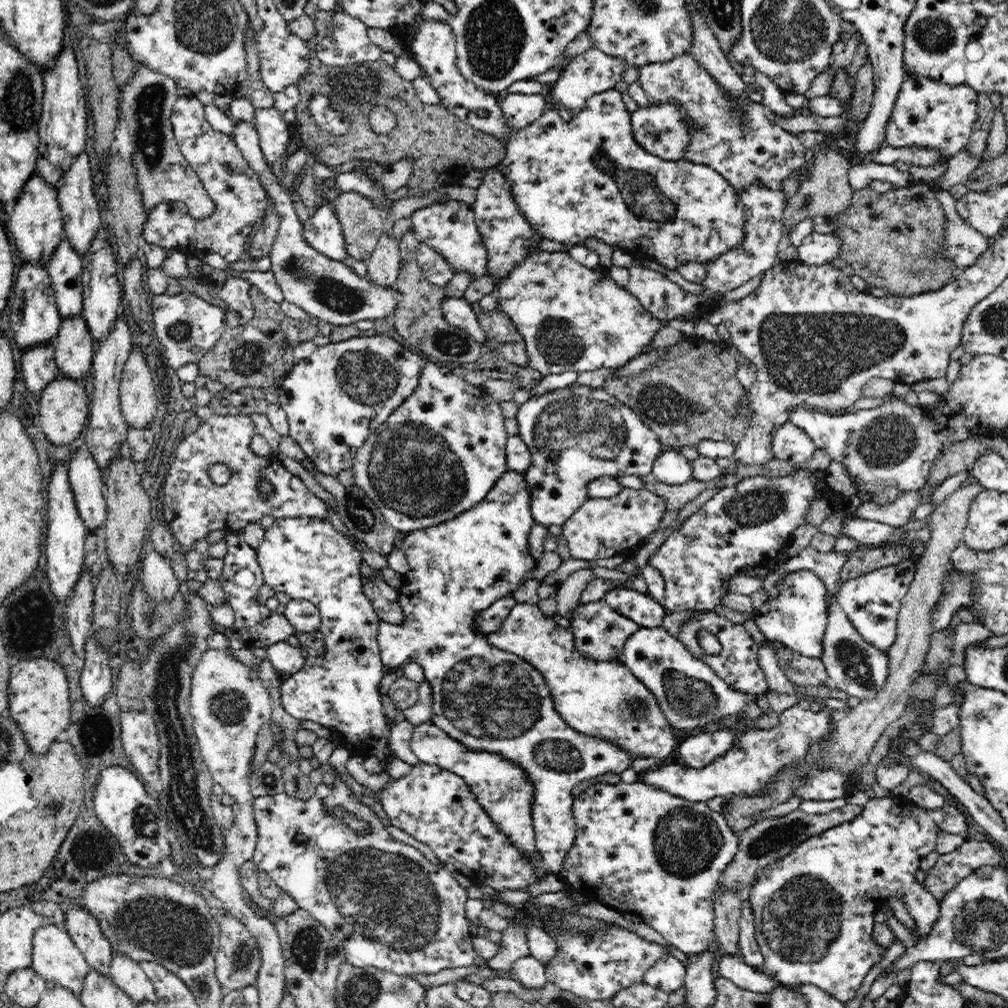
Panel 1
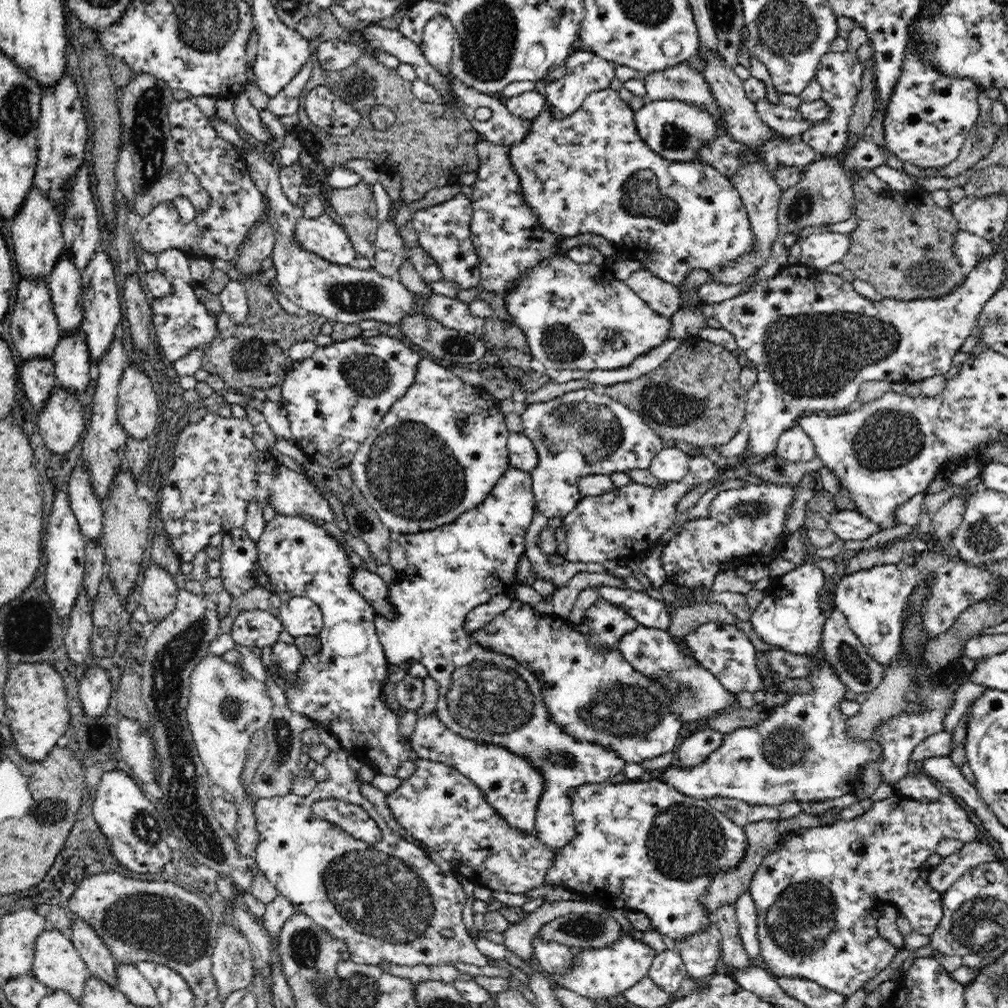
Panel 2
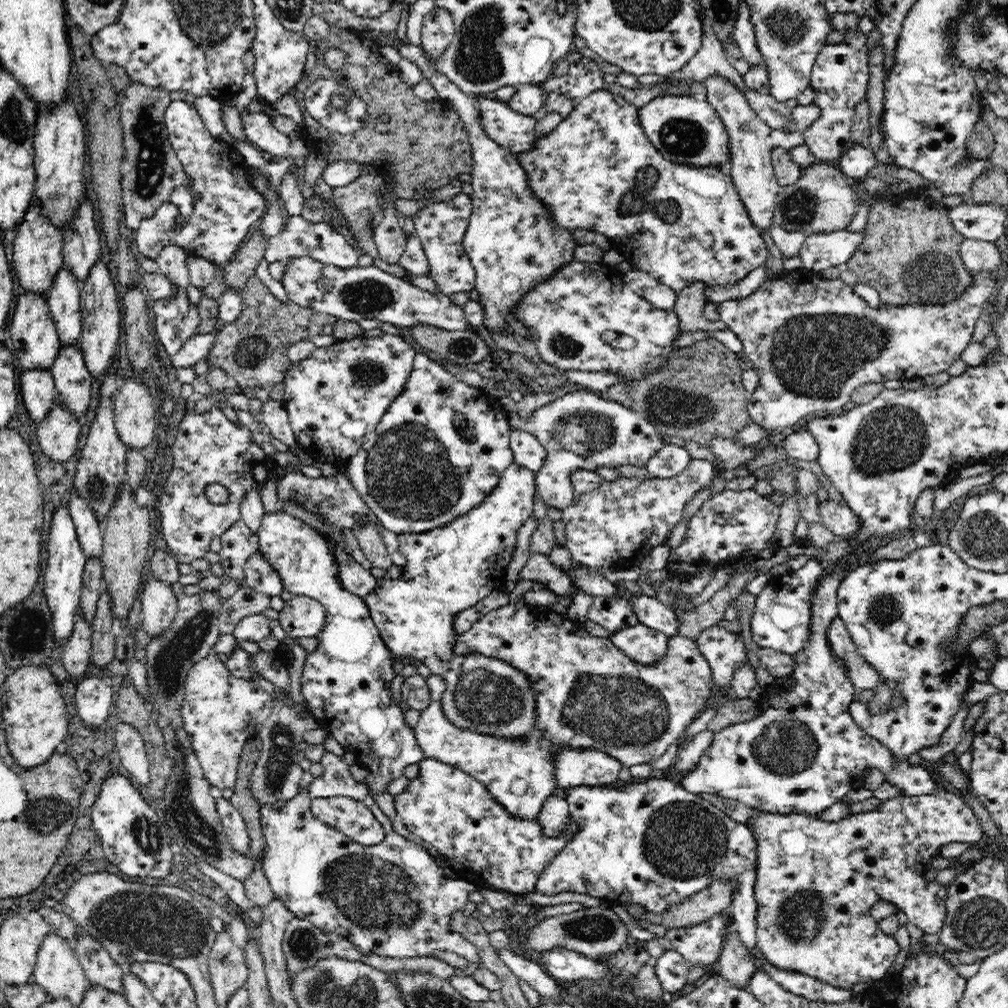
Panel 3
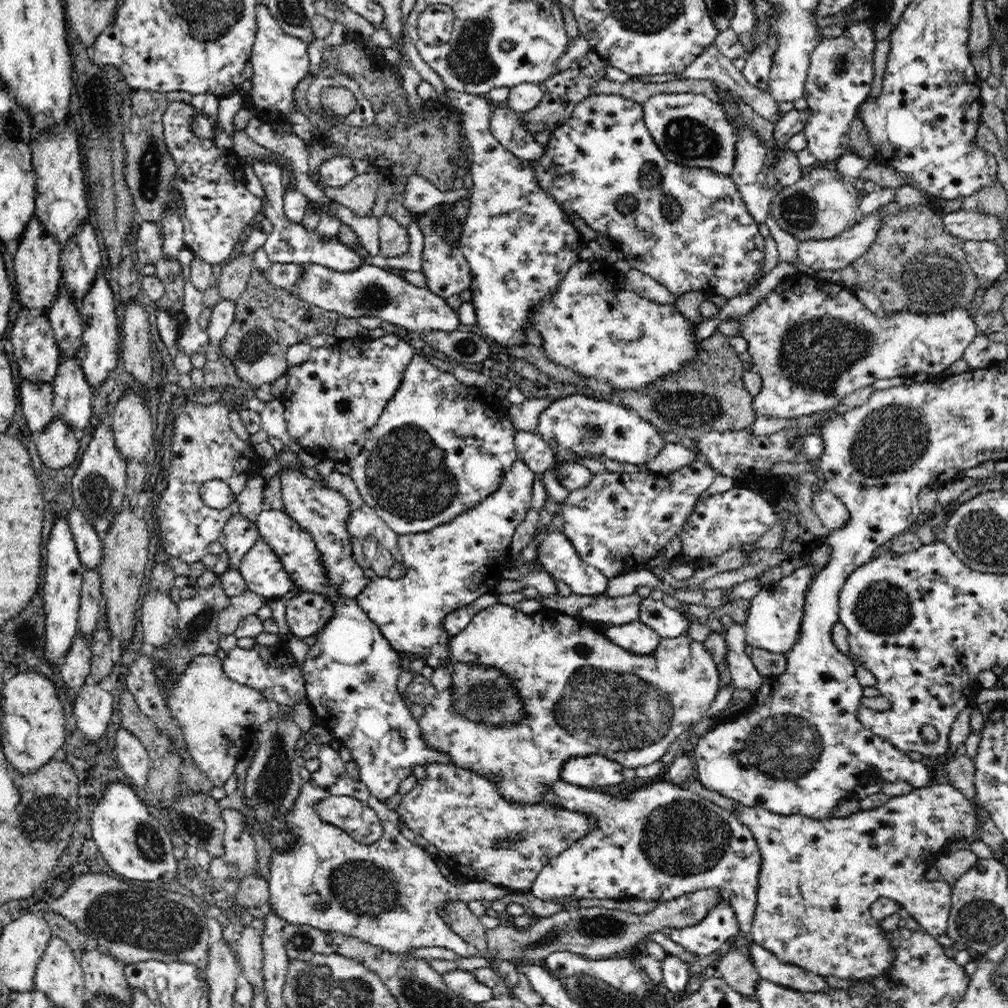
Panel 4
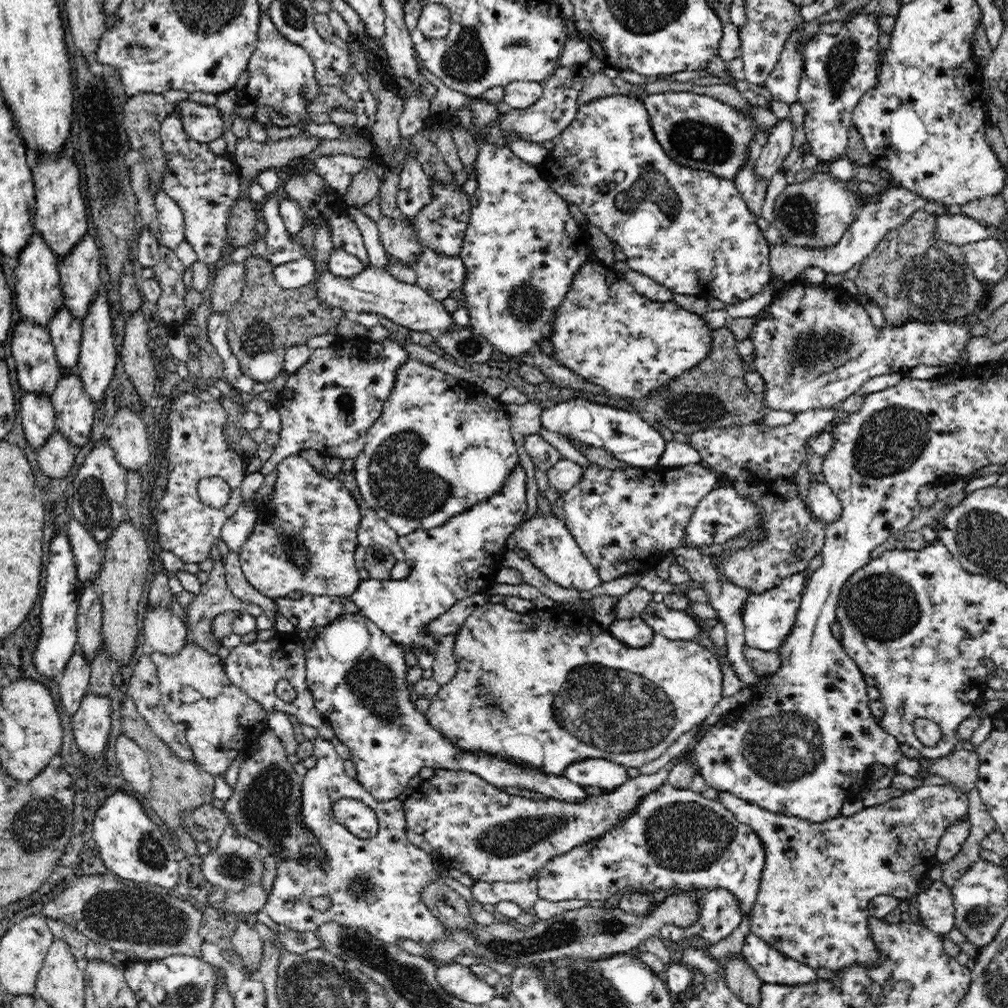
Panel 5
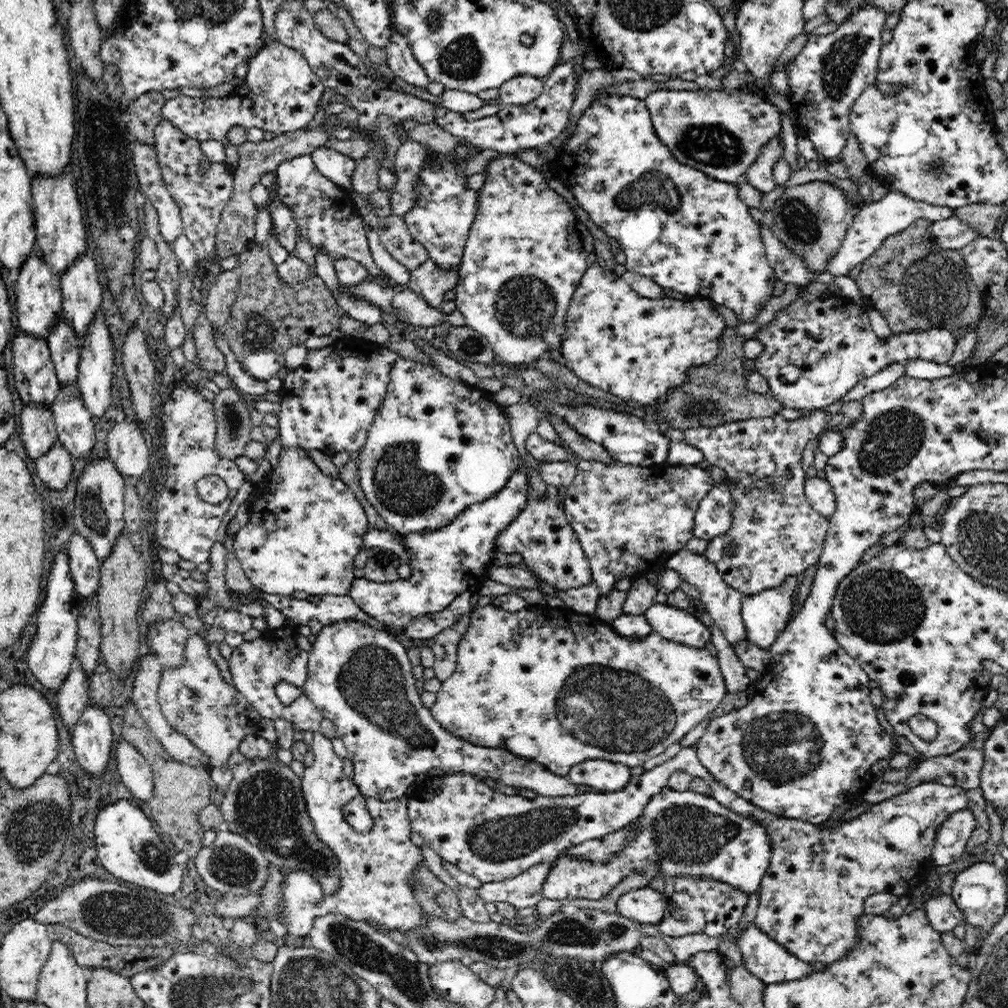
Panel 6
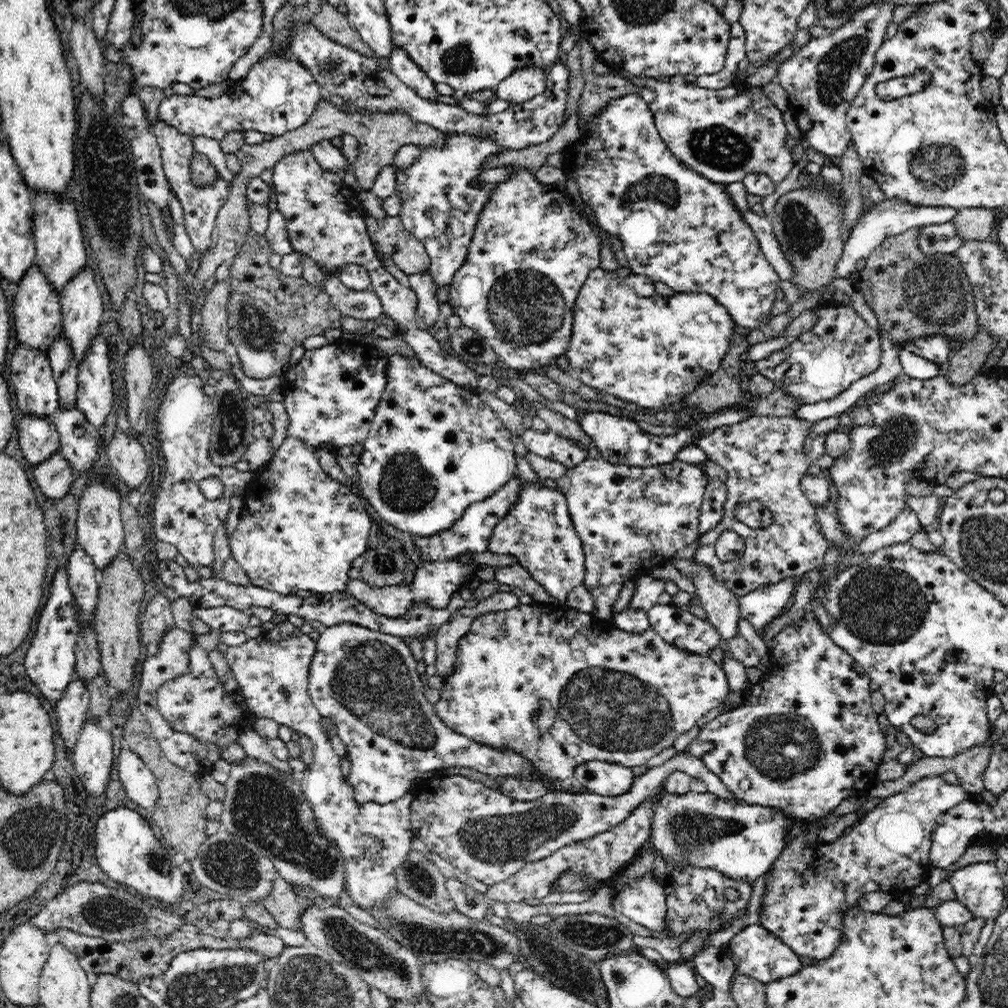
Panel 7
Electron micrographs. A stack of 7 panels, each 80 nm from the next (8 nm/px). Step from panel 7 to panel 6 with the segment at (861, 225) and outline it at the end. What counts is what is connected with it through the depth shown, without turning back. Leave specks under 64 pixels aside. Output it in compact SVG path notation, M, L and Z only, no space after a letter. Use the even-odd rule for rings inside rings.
M904 193L886 194L878 202L861 206L860 212L849 225L839 251L828 262L827 272L834 274L834 276L848 276L854 266L858 266L858 264L862 264L867 258L870 258L889 237L908 229L908 226L914 225L916 221L934 223L944 221L952 216L954 216L954 210L950 209L949 206L912 201L905 197Z

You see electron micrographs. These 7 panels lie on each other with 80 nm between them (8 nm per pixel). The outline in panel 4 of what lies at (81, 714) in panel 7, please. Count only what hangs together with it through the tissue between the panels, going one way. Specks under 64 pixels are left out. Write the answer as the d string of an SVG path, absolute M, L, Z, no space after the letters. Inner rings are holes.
M78 631L69 653L64 656L64 664L60 666L61 677L72 696L78 696L80 687L90 681L91 660L90 645Z

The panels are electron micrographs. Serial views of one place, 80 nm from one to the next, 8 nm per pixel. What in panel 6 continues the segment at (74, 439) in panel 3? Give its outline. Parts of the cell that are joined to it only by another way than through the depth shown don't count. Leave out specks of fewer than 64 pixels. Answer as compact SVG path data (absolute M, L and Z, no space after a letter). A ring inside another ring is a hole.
M59 442L48 449L42 457L38 457L34 464L38 476L48 490L62 490L72 478L72 456L69 456L68 449L64 449Z

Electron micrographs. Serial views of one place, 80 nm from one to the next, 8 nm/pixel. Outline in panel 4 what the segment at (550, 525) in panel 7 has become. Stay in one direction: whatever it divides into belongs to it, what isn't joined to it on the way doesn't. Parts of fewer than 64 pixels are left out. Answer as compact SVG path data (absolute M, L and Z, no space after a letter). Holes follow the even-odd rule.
M554 528L542 536L542 546L538 548L535 560L553 579L566 583L570 593L582 596L604 595L608 588L608 577L584 562L571 539Z

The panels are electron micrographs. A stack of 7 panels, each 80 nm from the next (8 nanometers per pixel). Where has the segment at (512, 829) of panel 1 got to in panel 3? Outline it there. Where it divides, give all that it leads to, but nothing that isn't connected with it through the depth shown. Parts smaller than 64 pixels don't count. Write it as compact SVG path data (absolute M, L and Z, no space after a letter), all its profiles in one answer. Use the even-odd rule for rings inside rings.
M522 600L514 604L508 603L506 606L497 607L496 610L490 610L488 614L481 615L480 619L477 619L473 623L471 630L459 636L453 652L457 657L468 656L468 654L482 654L486 658L496 658L497 660L508 662L509 666L514 666L514 669L524 674L536 694L537 718L536 722L533 723L533 730L529 731L528 734L524 734L524 738L496 738L492 735L480 734L479 731L468 730L450 722L447 716L444 715L441 700L436 700L432 701L425 710L421 711L420 719L418 719L414 728L416 740L423 753L426 754L426 758L447 763L456 769L466 772L466 774L471 775L474 779L480 780L480 783L483 783L487 787L496 802L506 807L508 811L511 811L511 814L518 814L520 818L537 818L537 814L542 808L544 801L552 795L553 790L557 787L555 754L559 753L560 749L598 749L616 758L621 765L628 768L639 764L649 764L659 756L662 756L668 750L668 746L674 744L680 738L684 730L686 730L686 727L706 710L706 701L712 696L712 685L714 685L714 675L712 675L712 668L708 665L708 660L704 659L704 655L700 653L698 644L694 640L690 640L690 638L679 635L670 637L668 651L665 652L664 659L654 664L642 664L630 659L609 638L590 636L584 629L584 623L574 621L567 616L556 613L552 609L545 610L544 608L540 608L538 610L530 610L530 607Z

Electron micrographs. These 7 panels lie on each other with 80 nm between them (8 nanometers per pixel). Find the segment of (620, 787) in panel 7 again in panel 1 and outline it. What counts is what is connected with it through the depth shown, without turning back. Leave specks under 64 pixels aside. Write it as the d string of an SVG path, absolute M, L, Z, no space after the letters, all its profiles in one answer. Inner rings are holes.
M507 470L488 491L484 500L480 501L474 508L464 511L458 514L456 518L443 522L442 524L425 529L416 529L406 533L404 538L402 538L400 547L406 555L409 569L408 572L402 576L404 586L398 589L397 595L397 600L400 601L400 608L404 611L404 619L396 625L388 624L381 620L378 628L377 642L384 667L399 668L413 661L420 664L422 669L424 669L425 680L430 683L432 687L432 697L434 698L433 714L429 722L434 722L435 725L440 727L450 738L456 739L464 746L470 746L472 750L491 751L492 754L499 754L504 758L508 758L510 762L515 763L520 768L524 768L528 776L531 776L532 783L535 784L534 801L532 801L531 811L537 852L539 852L539 856L542 856L544 870L548 873L558 875L561 867L564 866L565 855L568 854L568 850L570 850L578 831L572 810L574 797L572 795L572 788L586 780L604 774L612 773L620 775L631 766L633 758L628 756L628 753L624 752L624 749L620 748L620 746L614 745L610 741L605 741L600 737L590 737L572 729L572 727L560 717L561 715L557 713L553 705L548 683L545 682L543 675L536 671L532 664L529 664L522 658L518 658L504 650L499 650L492 644L489 644L486 635L482 631L477 630L476 621L474 621L476 612L486 610L492 602L496 602L496 599L500 600L500 598L512 597L512 594L518 590L520 584L524 584L528 579L532 579L532 572L534 572L537 562L534 560L534 557L532 557L530 547L528 547L528 534L530 534L534 523L531 513L531 490L528 490L523 473Z

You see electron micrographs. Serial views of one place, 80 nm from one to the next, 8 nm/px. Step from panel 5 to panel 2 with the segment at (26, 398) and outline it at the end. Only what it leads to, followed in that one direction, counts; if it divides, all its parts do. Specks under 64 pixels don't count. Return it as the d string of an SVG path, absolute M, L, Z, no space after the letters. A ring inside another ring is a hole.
M44 357L22 362L19 382L31 405L43 410L50 400L52 389L57 386L52 359Z

